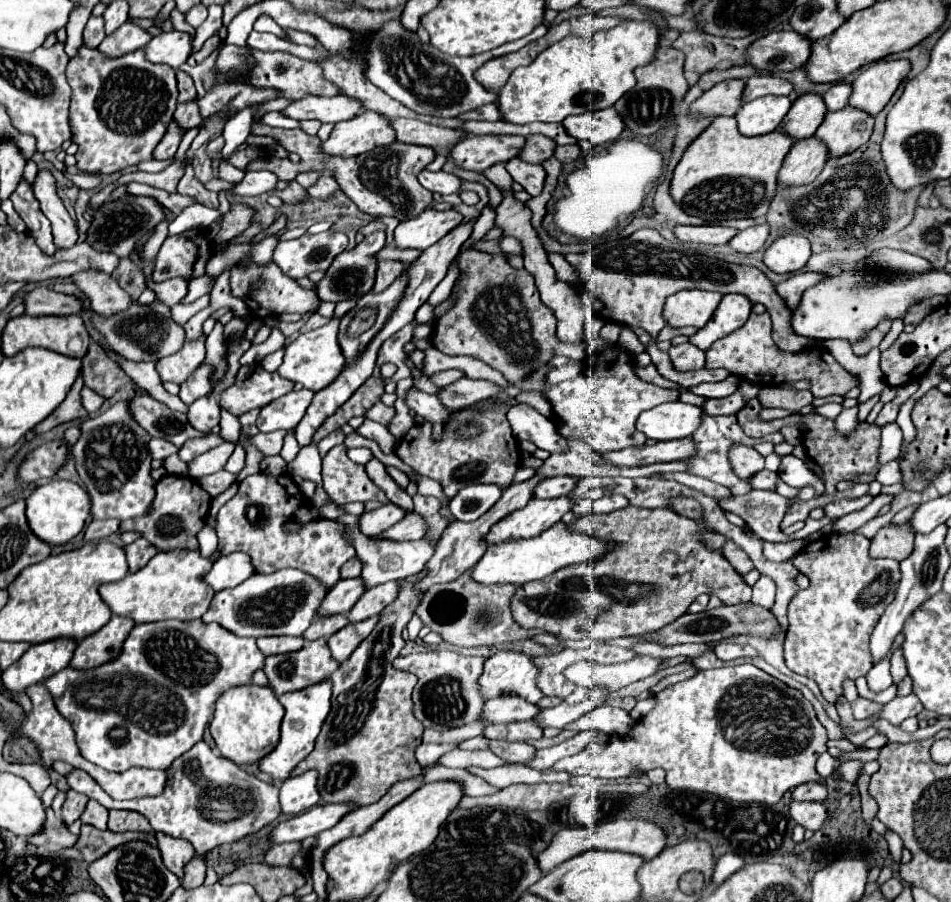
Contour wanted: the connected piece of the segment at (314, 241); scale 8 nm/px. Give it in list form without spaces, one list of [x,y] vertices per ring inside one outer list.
[[[325,231],[317,235],[301,235],[291,241],[279,241],[273,253],[273,261],[293,279],[307,277],[311,271],[329,269],[333,259],[347,247],[343,233]]]

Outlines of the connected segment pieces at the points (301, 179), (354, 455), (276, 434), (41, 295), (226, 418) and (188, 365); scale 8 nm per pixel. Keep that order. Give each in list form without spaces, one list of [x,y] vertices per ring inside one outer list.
[[[307,171],[305,173],[299,173],[295,181],[300,184],[305,189],[309,188],[311,185],[315,184],[320,176],[333,177],[333,173],[330,171]]]
[[[357,447],[357,449],[349,449],[349,459],[353,459],[355,463],[365,465],[365,461],[373,459],[373,453],[367,447]]]
[[[277,430],[271,433],[258,433],[247,441],[256,446],[265,456],[278,455],[282,449],[283,439],[293,430]]]
[[[39,287],[27,293],[25,307],[29,315],[83,315],[83,299],[75,295],[57,293],[47,287]]]
[[[221,409],[221,435],[227,439],[227,441],[237,441],[239,439],[239,431],[241,431],[241,425],[239,425],[239,419],[229,413],[227,409]]]
[[[205,335],[199,341],[185,341],[183,349],[177,351],[175,355],[159,359],[159,373],[163,381],[175,381],[175,383],[185,383],[189,375],[203,363],[205,359]]]

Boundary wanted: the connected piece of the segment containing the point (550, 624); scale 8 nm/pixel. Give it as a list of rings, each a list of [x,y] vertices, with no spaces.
[[[629,505],[625,513],[613,513],[613,517],[587,515],[571,527],[595,537],[621,537],[627,545],[625,549],[617,549],[617,553],[603,557],[597,561],[597,565],[571,565],[569,569],[559,569],[553,573],[553,577],[521,585],[511,601],[511,609],[517,623],[527,629],[539,627],[563,639],[615,639],[659,631],[661,627],[681,617],[701,593],[717,595],[725,605],[751,601],[751,587],[729,565],[723,553],[713,553],[713,549],[701,549],[701,545],[693,545],[693,541],[689,541],[689,533],[697,529],[697,523],[689,517],[677,515],[675,511],[637,509]]]

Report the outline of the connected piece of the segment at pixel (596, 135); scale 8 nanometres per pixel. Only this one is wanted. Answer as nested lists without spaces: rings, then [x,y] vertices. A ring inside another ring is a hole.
[[[613,107],[601,109],[601,111],[589,111],[583,115],[573,115],[563,119],[563,127],[571,137],[577,141],[589,139],[591,145],[605,145],[617,141],[617,137],[623,131],[623,121],[617,117],[617,111]]]

